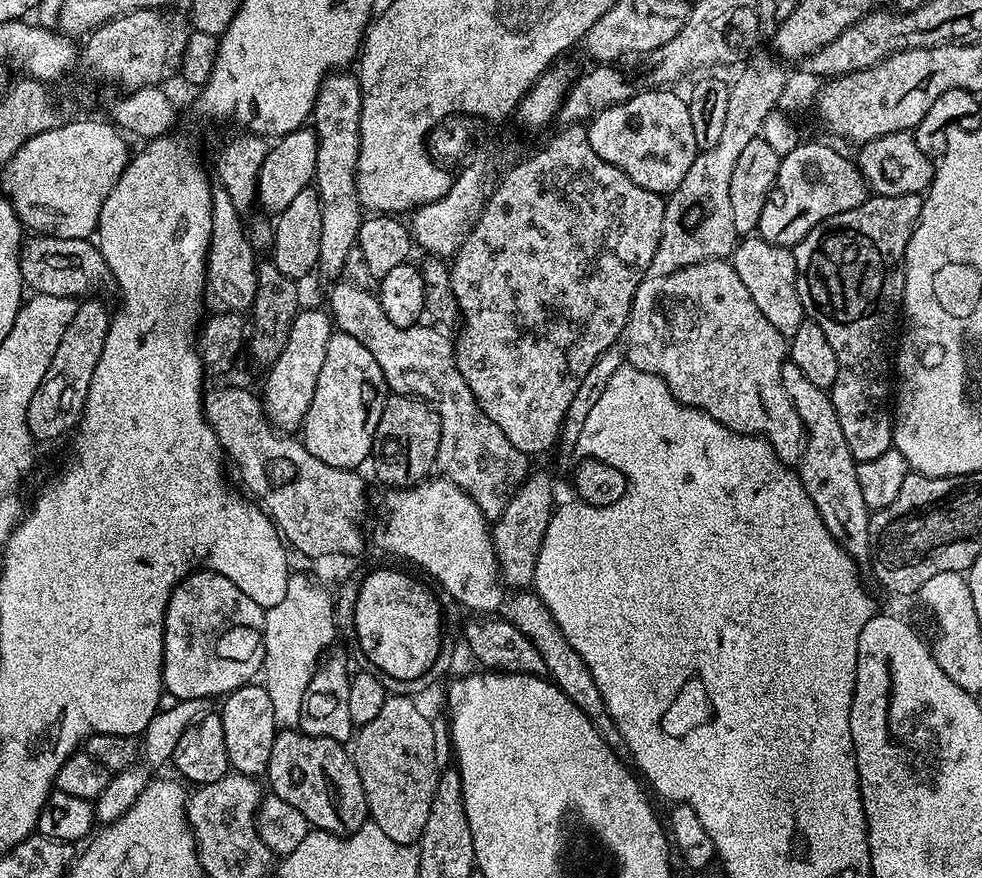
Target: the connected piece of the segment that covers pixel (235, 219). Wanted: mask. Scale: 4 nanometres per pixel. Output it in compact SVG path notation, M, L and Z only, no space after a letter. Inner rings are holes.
M223 186L212 189L212 241L208 247L206 261L206 284L216 295L216 300L225 309L243 313L251 309L258 294L257 249L254 247L249 229L244 228L242 213L232 204Z

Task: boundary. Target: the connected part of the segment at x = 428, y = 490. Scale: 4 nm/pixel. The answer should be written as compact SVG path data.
M427 478L411 488L389 491L384 500L388 513L376 532L376 544L384 552L397 556L400 560L409 560L417 564L424 572L429 572L444 587L444 592L452 600L457 600L464 608L473 608L476 612L496 614L504 604L505 585L500 578L500 567L494 554L489 517L478 510L476 503L458 486L443 478Z

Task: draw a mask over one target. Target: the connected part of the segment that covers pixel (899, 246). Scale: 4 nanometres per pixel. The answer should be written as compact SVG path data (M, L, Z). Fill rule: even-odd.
M902 194L901 196L878 196L869 195L864 203L860 204L854 210L846 210L837 216L831 216L829 220L824 220L814 230L802 238L796 247L792 249L792 257L796 263L796 285L798 286L798 298L804 307L804 314L807 319L818 322L822 326L822 334L826 334L826 339L830 341L830 347L834 349L834 355L838 358L838 378L834 386L830 389L832 405L838 414L838 422L842 426L842 435L846 437L846 446L850 446L850 454L857 460L869 460L878 458L878 454L886 454L886 450L893 447L892 426L894 423L894 408L890 401L894 396L894 348L888 345L888 339L892 336L892 331L897 331L898 320L896 324L896 315L899 317L902 312L902 301L904 299L904 255L906 246L916 229L916 223L920 221L922 206L924 205L924 196L920 194Z

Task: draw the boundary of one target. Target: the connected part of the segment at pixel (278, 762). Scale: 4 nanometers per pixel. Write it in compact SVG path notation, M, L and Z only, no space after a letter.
M280 730L274 738L274 750L270 750L270 766L266 773L266 784L268 780L272 787L269 788L271 795L282 798L282 802L290 802L290 806L304 815L313 829L332 832L336 836L350 836L370 820L366 790L353 753L344 748L347 747L339 740L308 736L299 730Z

